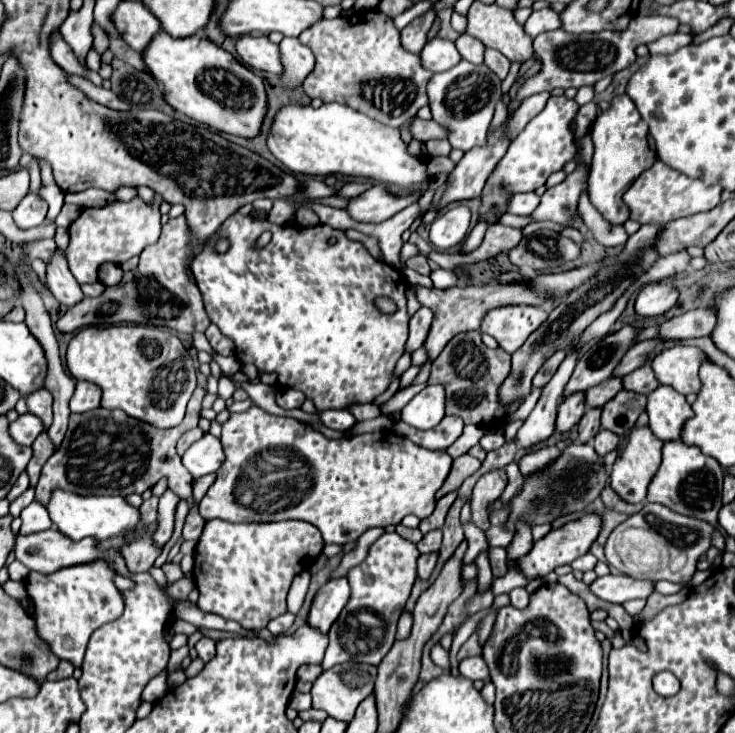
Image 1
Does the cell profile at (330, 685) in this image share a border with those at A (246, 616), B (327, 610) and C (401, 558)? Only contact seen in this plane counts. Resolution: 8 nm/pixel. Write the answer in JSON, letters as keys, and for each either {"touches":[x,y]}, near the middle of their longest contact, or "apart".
{"A":"apart","B":"apart","C":{"touches":[353,662]}}

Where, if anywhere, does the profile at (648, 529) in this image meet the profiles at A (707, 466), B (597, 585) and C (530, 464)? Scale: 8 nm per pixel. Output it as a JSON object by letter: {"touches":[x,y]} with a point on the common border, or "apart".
{"A":{"touches":[682,512]},"B":{"touches":[633,577]},"C":"apart"}

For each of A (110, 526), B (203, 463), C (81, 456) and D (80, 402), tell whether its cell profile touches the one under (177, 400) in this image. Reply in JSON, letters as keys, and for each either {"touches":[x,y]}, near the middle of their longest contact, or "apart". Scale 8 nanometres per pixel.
{"A":"apart","B":"apart","C":{"touches":[150,422]},"D":{"touches":[97,386]}}

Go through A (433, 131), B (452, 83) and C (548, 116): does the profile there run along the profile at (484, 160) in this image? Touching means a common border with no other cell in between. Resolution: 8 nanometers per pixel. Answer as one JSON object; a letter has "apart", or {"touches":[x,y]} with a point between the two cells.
{"A":"apart","B":{"touches":[480,145]},"C":{"touches":[494,168]}}

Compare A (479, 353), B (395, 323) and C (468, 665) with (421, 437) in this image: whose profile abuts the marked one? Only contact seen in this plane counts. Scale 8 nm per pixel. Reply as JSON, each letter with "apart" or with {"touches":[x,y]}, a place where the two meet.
{"A":{"touches":[457,416]},"B":"apart","C":"apart"}

